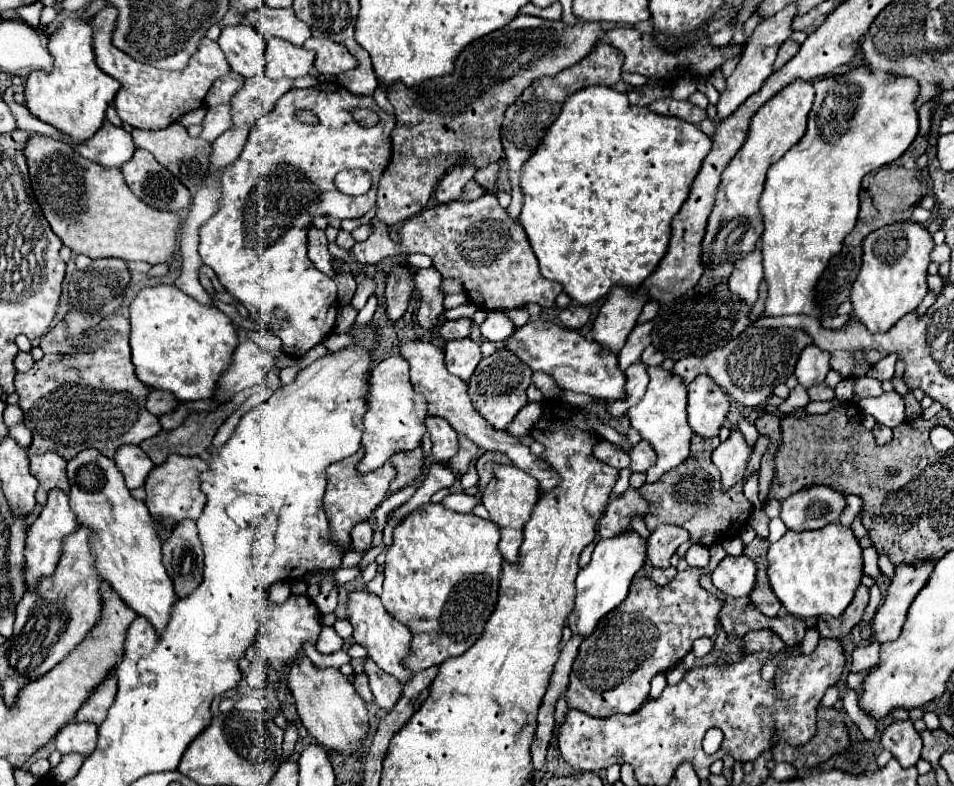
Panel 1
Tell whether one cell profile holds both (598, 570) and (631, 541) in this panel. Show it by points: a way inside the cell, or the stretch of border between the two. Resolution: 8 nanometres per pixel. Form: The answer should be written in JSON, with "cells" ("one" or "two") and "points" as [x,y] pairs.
{"cells":"one","points":[[616,553]]}

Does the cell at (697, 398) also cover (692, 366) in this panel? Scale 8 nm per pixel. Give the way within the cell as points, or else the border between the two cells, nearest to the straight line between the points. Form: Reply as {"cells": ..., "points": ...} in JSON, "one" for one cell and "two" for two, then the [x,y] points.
{"cells":"two","points":[[687,386],[698,375],[707,375],[729,395],[732,401]]}

